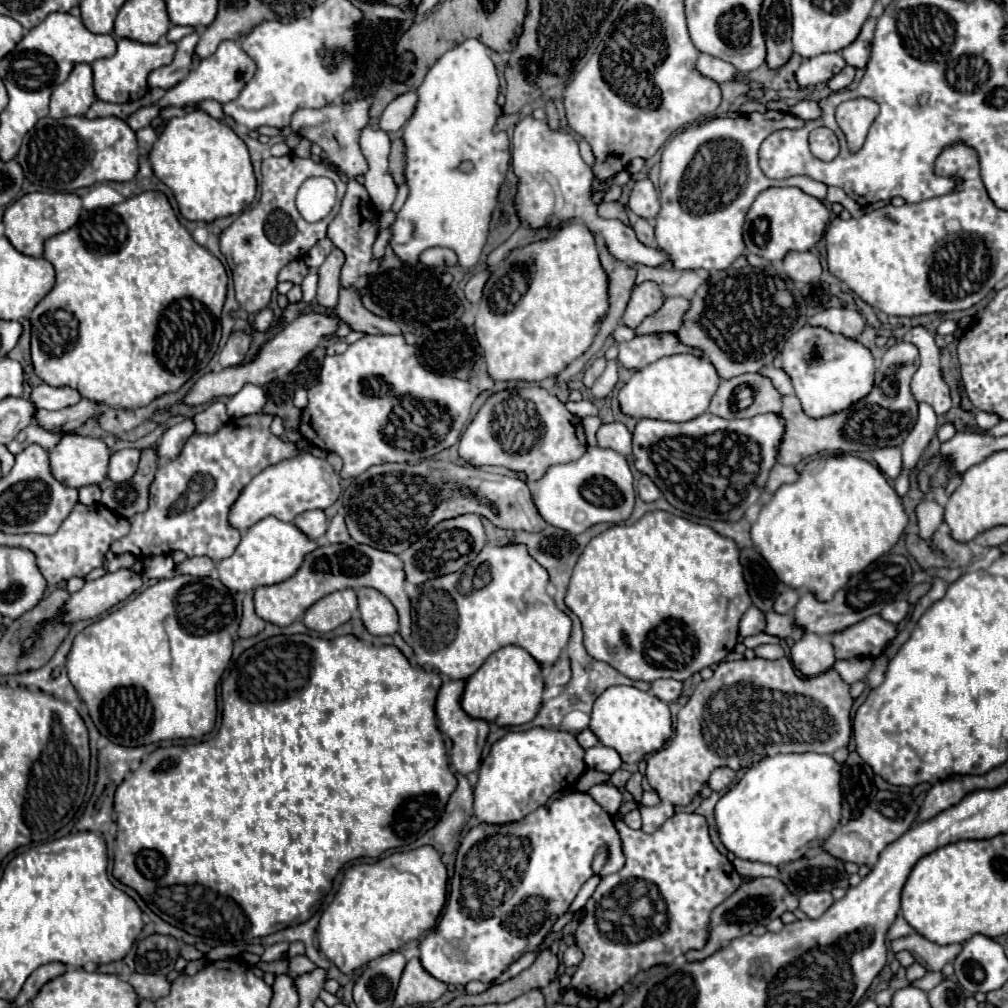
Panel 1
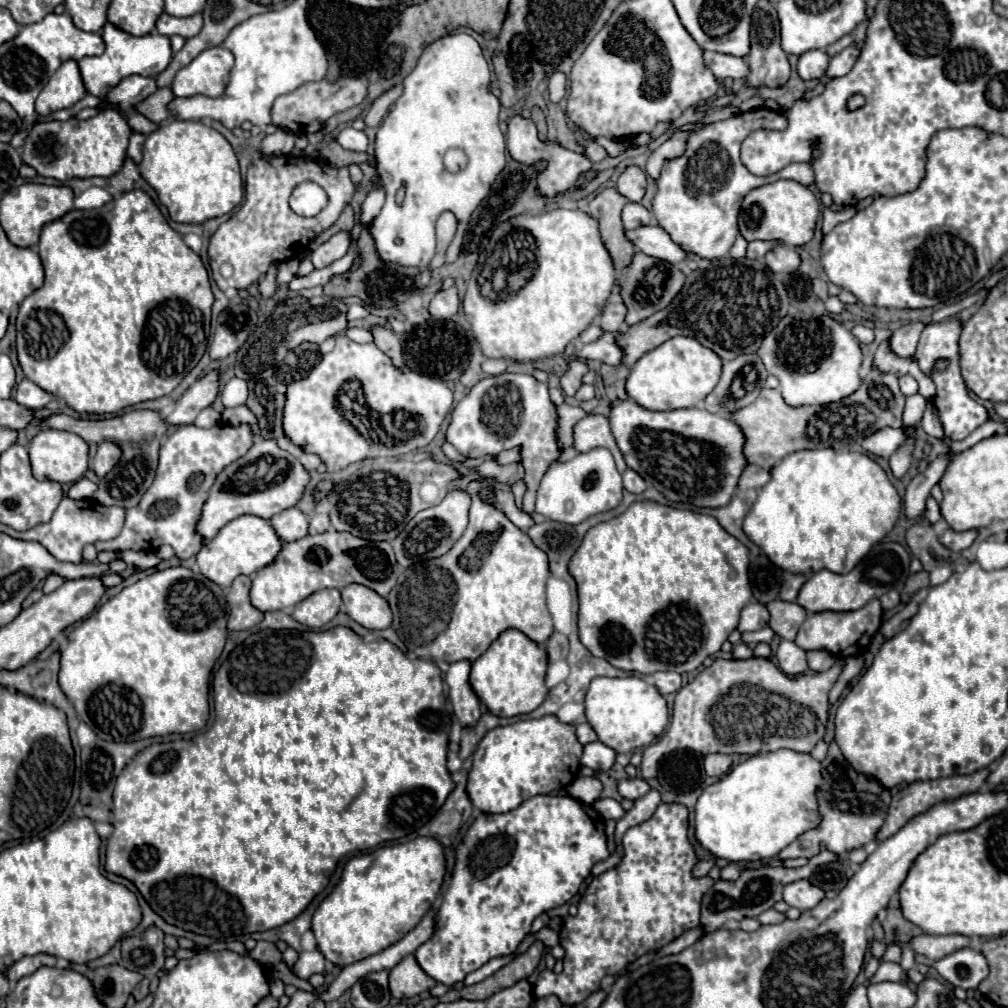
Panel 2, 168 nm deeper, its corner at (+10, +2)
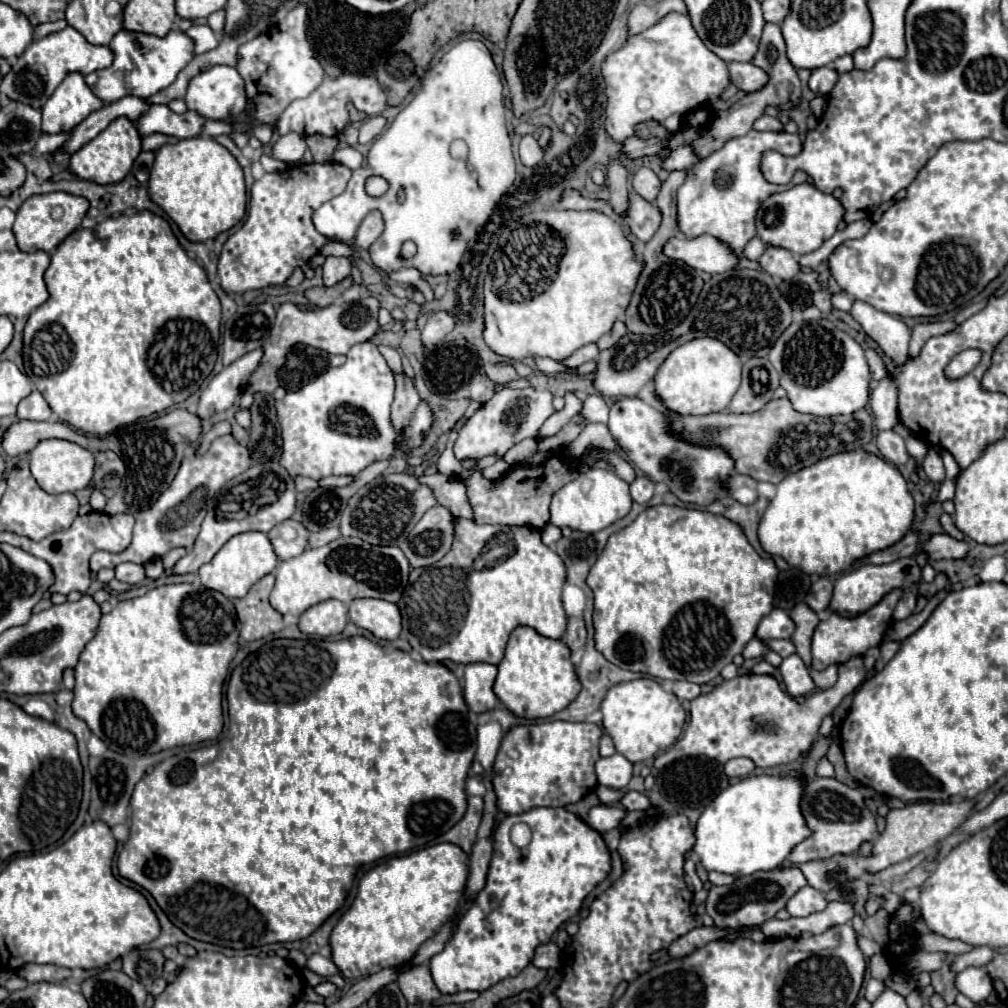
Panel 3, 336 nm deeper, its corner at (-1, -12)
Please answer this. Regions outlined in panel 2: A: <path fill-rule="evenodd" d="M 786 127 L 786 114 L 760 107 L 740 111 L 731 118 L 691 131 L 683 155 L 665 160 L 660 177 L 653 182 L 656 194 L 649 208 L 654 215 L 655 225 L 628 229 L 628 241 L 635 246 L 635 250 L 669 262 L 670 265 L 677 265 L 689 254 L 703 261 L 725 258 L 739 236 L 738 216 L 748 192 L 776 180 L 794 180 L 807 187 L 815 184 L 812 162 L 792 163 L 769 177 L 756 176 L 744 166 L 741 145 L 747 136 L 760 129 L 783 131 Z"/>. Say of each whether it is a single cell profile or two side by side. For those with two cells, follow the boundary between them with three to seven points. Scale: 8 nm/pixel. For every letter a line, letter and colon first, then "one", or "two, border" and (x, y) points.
A: two, border (655, 225), (659, 225), (687, 254)

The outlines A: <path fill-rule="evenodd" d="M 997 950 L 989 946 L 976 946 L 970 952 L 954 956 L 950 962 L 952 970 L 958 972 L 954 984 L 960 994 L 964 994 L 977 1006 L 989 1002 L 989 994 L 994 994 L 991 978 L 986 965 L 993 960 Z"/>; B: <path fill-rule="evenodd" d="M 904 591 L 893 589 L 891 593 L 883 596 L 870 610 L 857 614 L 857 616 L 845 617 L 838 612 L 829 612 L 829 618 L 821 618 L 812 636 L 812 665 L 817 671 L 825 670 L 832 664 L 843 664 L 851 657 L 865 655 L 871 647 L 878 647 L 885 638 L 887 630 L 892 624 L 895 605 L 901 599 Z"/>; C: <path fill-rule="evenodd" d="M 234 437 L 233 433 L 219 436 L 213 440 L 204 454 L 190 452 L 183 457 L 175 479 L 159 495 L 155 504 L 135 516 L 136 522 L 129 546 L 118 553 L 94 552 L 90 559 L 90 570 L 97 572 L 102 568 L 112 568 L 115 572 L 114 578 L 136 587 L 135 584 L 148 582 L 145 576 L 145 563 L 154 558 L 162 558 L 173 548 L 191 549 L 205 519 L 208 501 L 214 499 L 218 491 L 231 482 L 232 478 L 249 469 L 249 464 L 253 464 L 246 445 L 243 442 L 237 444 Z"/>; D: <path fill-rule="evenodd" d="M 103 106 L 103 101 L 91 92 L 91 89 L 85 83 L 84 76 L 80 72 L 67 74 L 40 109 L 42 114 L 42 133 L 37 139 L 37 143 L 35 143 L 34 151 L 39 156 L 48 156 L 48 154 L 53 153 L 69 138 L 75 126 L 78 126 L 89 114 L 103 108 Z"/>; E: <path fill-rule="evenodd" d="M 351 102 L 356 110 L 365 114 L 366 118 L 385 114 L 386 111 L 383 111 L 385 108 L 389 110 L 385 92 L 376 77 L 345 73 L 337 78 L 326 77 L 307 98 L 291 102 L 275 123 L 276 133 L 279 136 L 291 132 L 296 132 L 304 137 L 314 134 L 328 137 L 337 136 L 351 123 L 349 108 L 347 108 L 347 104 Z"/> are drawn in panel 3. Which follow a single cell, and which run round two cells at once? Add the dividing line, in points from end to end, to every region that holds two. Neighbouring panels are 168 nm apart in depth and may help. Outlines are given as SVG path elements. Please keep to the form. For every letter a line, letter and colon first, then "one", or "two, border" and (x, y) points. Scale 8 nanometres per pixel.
A: two, border (985, 967), (969, 966), (958, 972)
B: one
C: two, border (143, 565), (134, 561), (122, 561), (113, 568)
D: two, border (42, 133), (58, 133), (60, 131), (69, 133)
E: one

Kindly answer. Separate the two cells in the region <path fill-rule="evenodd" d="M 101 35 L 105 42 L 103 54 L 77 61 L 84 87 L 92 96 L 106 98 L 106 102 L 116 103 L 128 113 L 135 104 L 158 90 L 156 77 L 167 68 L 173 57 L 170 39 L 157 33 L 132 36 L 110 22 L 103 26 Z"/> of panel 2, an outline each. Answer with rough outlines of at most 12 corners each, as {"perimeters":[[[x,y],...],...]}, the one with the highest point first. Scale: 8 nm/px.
{"perimeters":[[[107,22],[103,54],[77,61],[84,87],[106,98],[133,74],[157,77],[173,57],[163,34]],[[133,74],[106,102],[126,113],[158,90],[156,77]]]}

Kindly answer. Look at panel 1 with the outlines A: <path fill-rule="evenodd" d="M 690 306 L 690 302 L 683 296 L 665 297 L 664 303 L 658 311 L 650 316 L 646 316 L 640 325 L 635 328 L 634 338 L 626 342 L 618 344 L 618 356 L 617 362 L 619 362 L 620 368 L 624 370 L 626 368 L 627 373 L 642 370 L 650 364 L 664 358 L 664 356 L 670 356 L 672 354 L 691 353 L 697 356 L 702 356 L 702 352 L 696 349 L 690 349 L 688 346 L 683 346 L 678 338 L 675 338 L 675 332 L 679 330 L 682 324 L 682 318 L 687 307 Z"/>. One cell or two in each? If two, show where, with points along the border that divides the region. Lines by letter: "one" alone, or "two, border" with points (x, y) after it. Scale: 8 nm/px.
A: two, border (674, 333), (663, 332), (637, 335)

